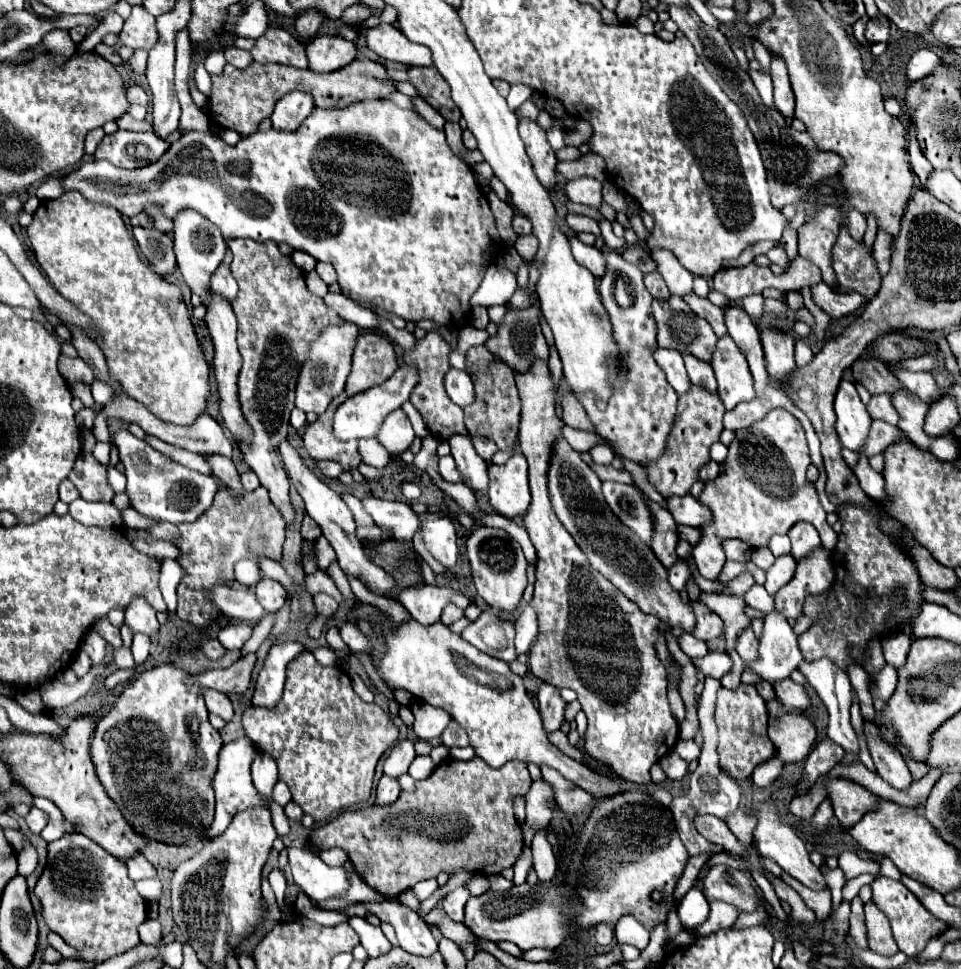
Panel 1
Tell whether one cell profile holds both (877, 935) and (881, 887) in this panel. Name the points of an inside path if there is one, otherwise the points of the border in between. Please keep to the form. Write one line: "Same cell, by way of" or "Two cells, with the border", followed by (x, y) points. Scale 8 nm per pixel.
Two cells, with the border (871, 901), (874, 902), (874, 904), (888, 917), (888, 922), (892, 931), (892, 936), (894, 937), (894, 940), (896, 941), (899, 950)

